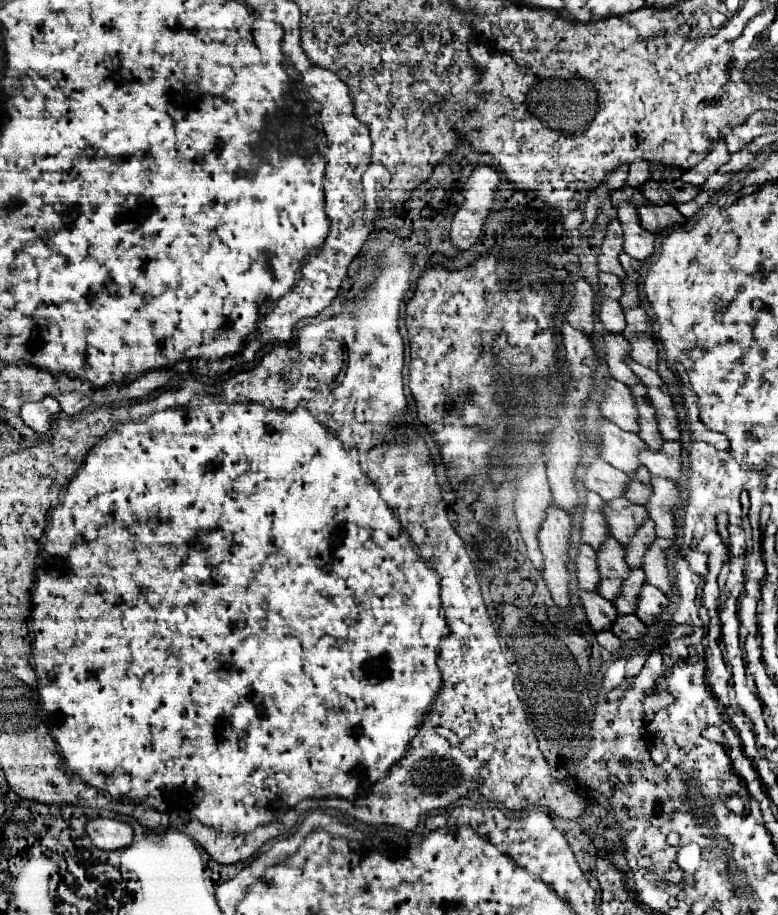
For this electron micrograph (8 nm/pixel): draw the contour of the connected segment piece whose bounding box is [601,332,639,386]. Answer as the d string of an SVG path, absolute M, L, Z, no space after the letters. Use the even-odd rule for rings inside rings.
M611 332L601 334L601 338L605 342L605 364L609 368L609 374L627 386L637 384L639 378L631 374L631 368L625 364L629 358L629 342L623 336Z

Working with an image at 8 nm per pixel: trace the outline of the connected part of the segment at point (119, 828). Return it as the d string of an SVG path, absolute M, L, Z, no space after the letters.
M111 818L91 820L87 826L87 834L93 840L93 844L101 850L121 850L127 848L133 840L131 826Z

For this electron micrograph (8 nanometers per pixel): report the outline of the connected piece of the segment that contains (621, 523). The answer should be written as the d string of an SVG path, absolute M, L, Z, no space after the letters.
M625 496L607 502L603 514L611 536L615 536L621 544L627 544L637 526L647 518L647 510L639 504L629 502Z

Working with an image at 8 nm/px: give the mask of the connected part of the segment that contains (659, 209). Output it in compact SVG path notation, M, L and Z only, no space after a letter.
M643 204L643 206L637 206L637 214L639 214L641 226L653 234L667 226L685 222L685 218L679 214L679 210L673 204L663 204L663 206Z

